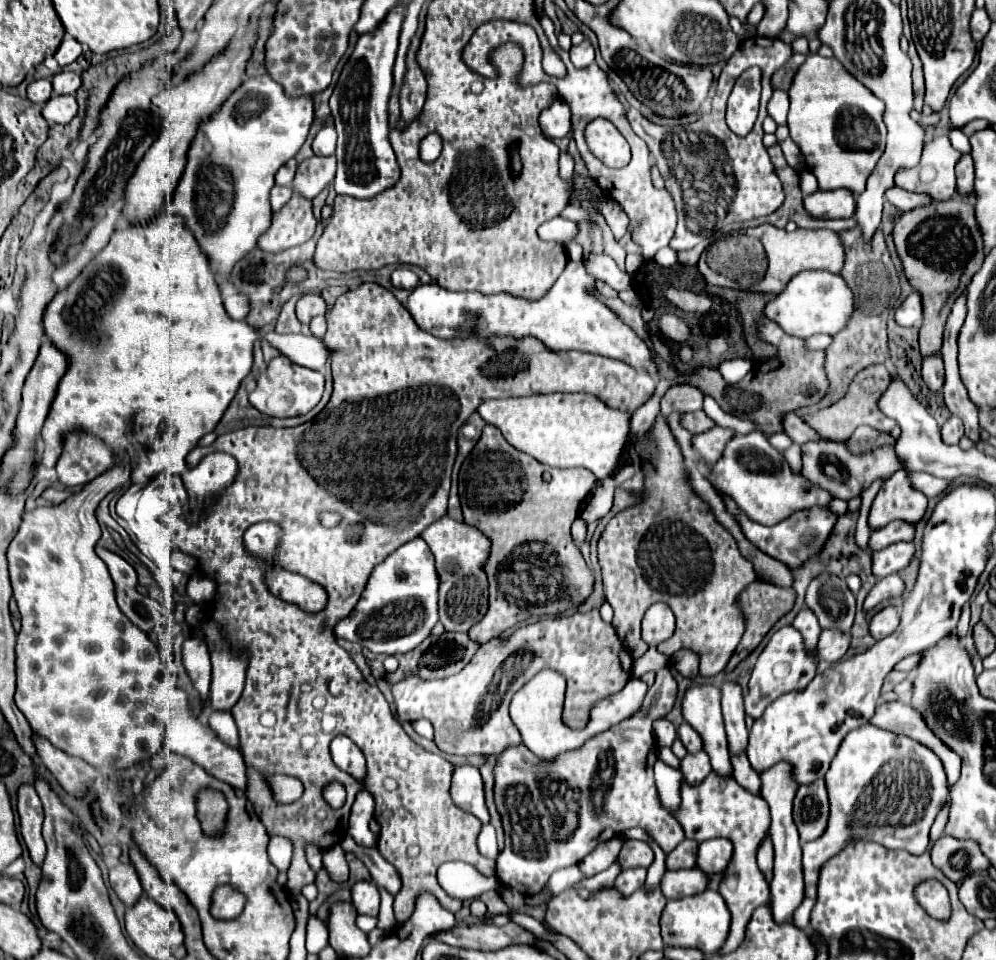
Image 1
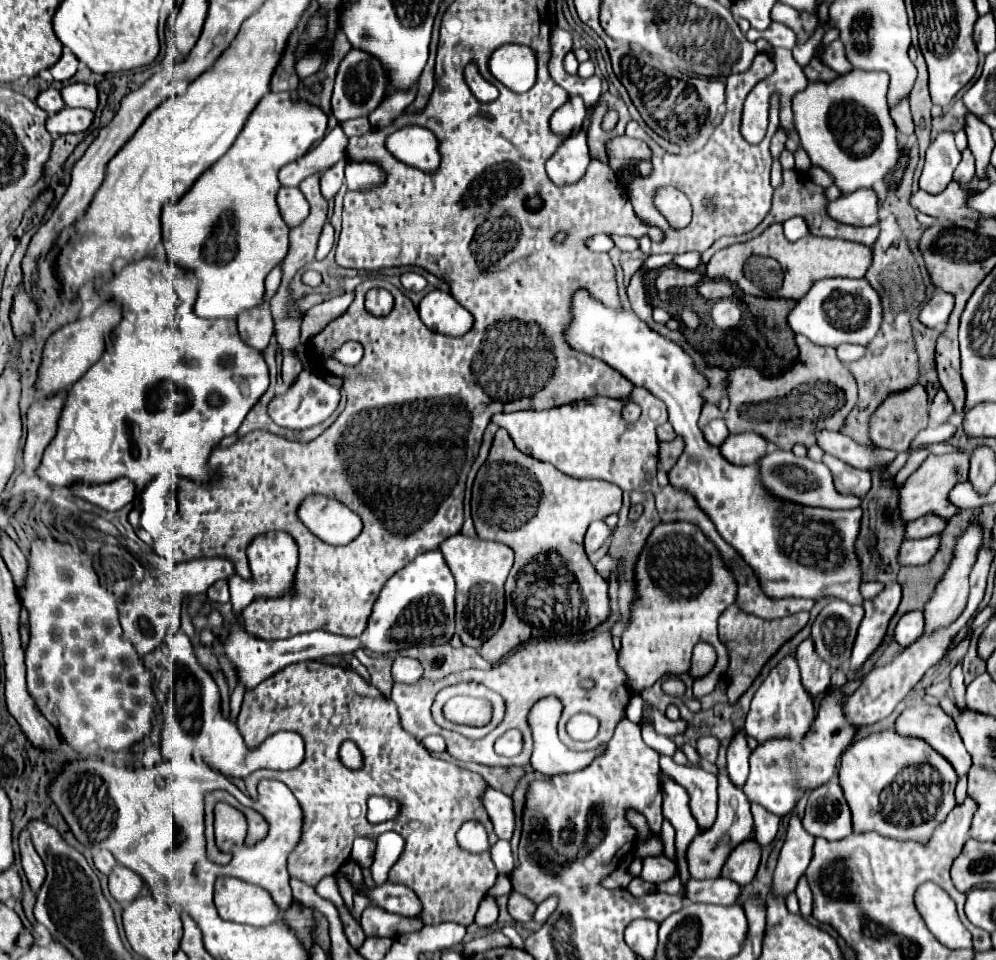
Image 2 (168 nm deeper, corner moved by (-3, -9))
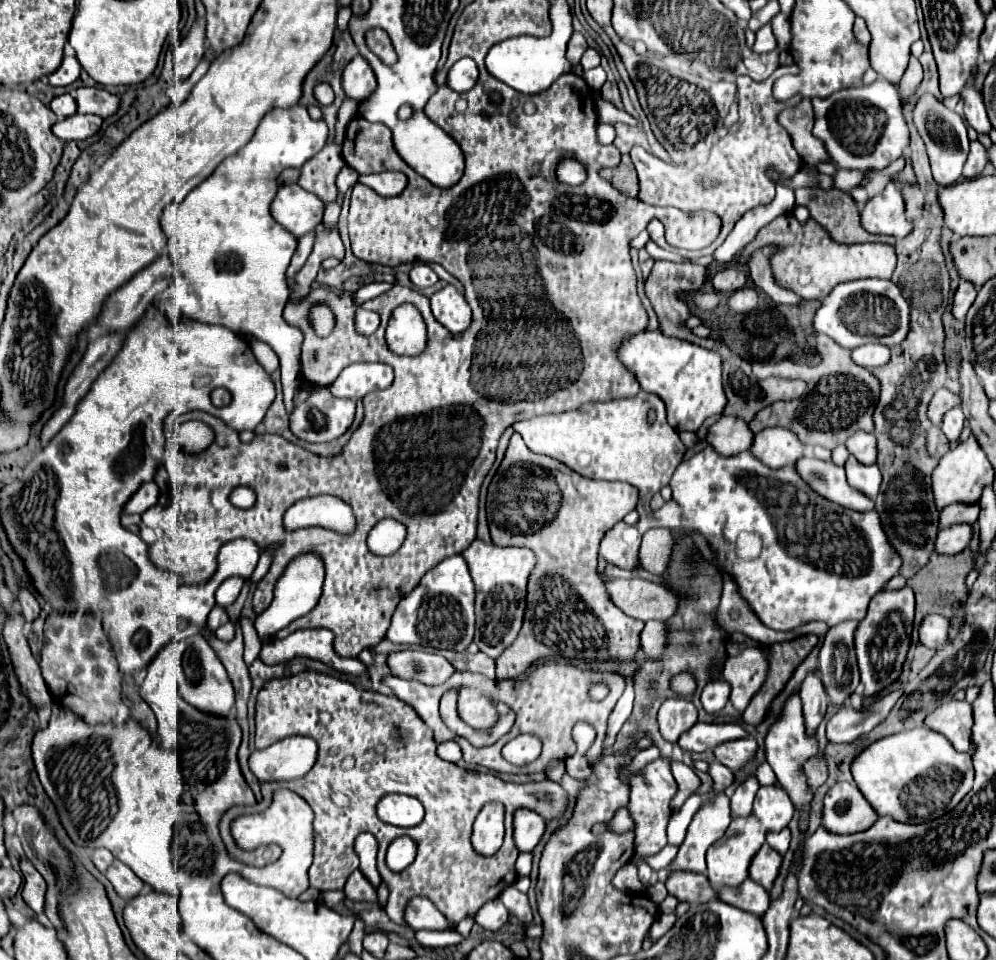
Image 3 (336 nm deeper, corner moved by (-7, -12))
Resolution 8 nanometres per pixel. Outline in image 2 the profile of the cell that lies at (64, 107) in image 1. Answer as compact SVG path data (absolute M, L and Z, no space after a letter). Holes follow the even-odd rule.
M64 107L62 111L54 113L48 117L46 121L46 129L52 135L66 135L66 133L82 133L90 127L94 119L92 111L84 111L84 109L70 109Z

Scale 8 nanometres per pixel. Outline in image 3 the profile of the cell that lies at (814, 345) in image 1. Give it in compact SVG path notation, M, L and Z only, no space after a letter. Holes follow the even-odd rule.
M864 344L852 350L852 360L864 368L882 366L884 362L888 362L888 358L890 358L890 348L882 344Z

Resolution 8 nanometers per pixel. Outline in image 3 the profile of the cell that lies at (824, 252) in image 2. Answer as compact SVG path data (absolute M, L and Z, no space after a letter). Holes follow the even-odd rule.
M782 214L776 220L772 220L768 226L760 228L756 238L744 248L744 252L736 254L736 260L744 262L756 250L768 244L774 244L776 248L780 248L780 252L776 250L770 258L770 268L774 272L776 284L780 288L800 294L804 300L822 300L840 282L850 282L858 278L890 278L896 266L896 252L892 246L888 244L838 244L812 218L802 226L792 214Z

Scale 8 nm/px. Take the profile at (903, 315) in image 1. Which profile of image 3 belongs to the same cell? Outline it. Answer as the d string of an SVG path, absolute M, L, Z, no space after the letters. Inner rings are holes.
M960 280L958 288L956 288L956 292L954 292L954 300L952 300L952 316L954 316L956 320L964 320L968 308L972 306L972 302L974 302L974 298L976 298L976 292L978 292L978 290L976 290L970 282Z

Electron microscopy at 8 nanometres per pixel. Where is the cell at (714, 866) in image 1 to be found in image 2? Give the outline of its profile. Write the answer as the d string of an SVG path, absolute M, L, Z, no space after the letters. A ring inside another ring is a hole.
M744 841L744 845L740 843L740 847L736 847L736 851L732 851L732 855L728 857L722 877L728 877L740 883L742 887L748 885L758 871L760 857L762 857L762 847L756 841Z

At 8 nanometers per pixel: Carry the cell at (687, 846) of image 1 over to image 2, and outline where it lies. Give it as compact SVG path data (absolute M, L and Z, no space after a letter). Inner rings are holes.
M720 773L718 775L718 783L720 783L720 805L718 805L718 819L716 823L696 835L688 847L688 867L690 867L690 875L692 879L716 879L720 877L720 871L730 855L730 851L744 843L746 839L750 839L752 829L754 829L754 819L752 819L752 811L750 811L750 803L748 799L742 795L742 789L738 789L736 785L730 783L728 773Z

